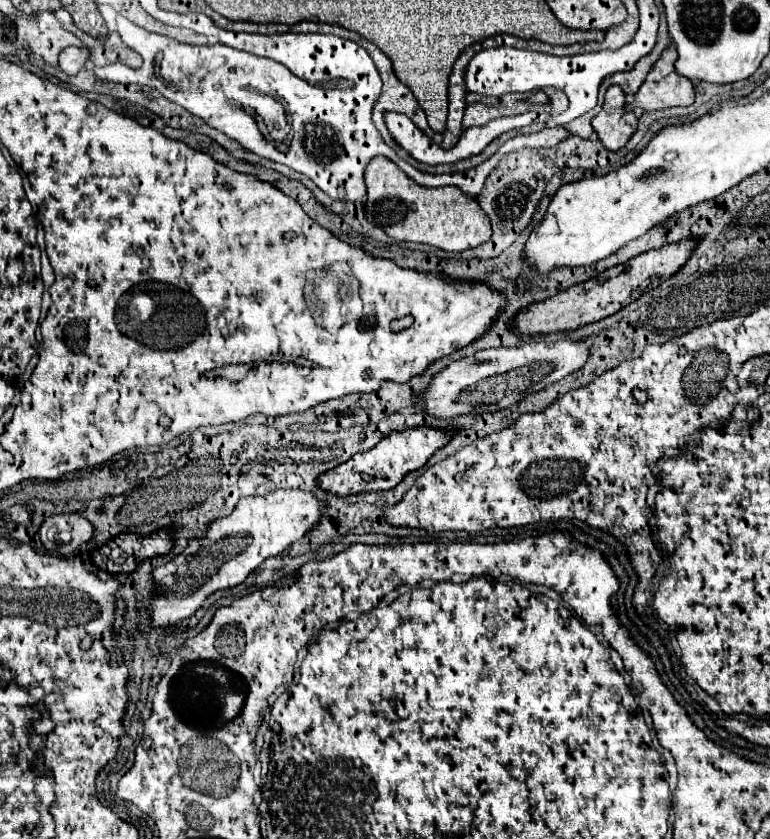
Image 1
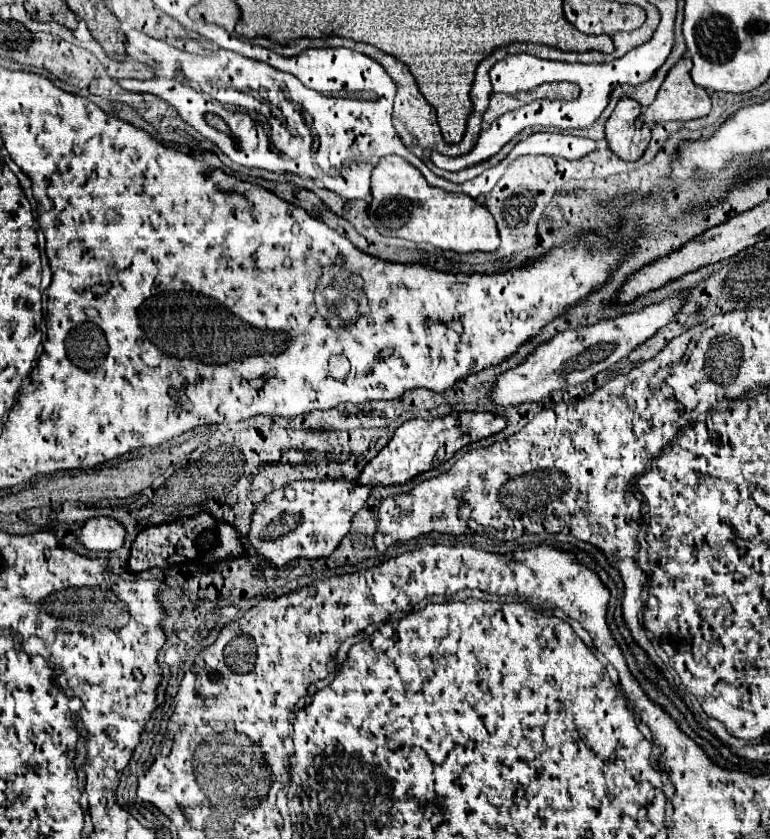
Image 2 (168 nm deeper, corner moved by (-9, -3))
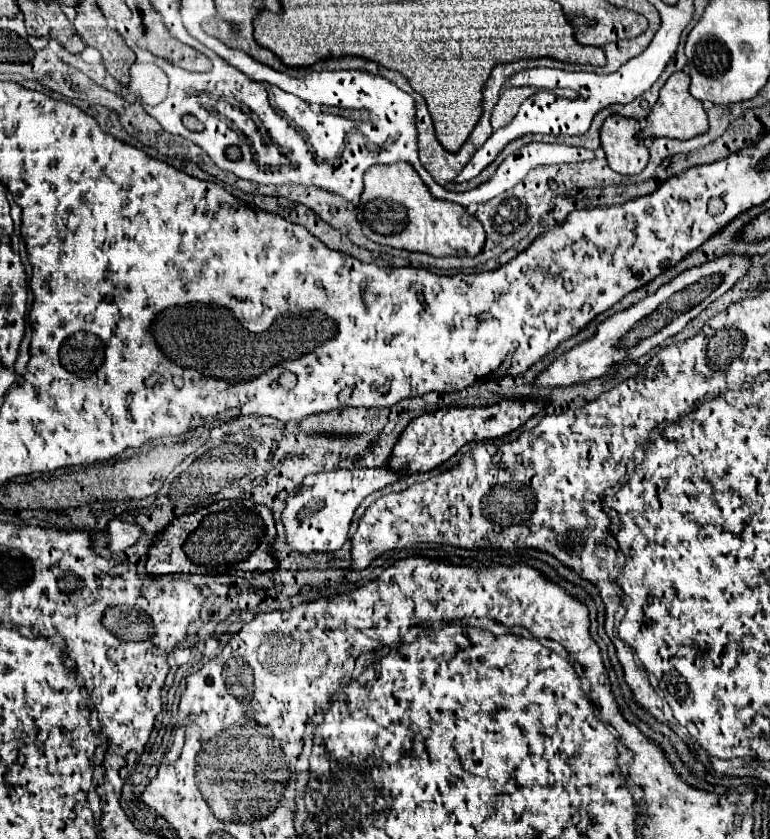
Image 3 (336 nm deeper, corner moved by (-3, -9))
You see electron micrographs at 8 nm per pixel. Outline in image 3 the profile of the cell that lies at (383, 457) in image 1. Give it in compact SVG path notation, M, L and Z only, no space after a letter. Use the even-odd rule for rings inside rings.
M501 399L491 407L443 407L435 413L421 415L413 419L399 435L399 441L395 443L387 463L391 463L391 467L407 467L407 475L403 477L415 473L427 473L449 461L465 443L505 437L507 433L521 427L531 415L539 413L541 407L543 405L537 401Z

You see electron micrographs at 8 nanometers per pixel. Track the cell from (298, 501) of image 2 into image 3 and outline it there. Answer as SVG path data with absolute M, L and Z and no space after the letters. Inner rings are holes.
M385 465L375 469L337 469L331 473L313 473L303 479L303 483L287 497L281 521L285 527L287 545L299 553L335 553L347 541L349 525L355 509L361 501L389 483L395 483L399 475L389 471Z

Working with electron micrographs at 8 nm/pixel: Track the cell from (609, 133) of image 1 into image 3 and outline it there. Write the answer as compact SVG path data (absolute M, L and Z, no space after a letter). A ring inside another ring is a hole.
M611 115L601 127L601 147L609 167L621 175L637 175L649 161L649 151L639 139L641 127L637 119Z

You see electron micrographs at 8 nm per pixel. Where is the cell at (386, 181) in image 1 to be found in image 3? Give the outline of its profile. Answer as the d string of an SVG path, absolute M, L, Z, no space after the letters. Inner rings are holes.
M409 163L373 165L365 173L365 189L357 207L357 219L367 239L433 257L475 257L483 251L485 231L479 219L451 201L435 199Z

